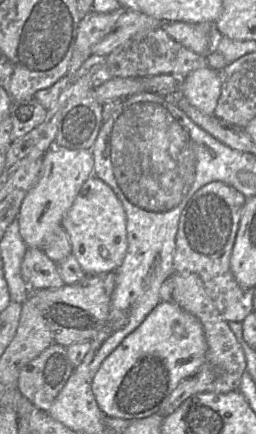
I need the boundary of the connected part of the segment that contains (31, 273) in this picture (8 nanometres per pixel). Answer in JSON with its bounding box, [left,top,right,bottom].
[21,247,65,291]

